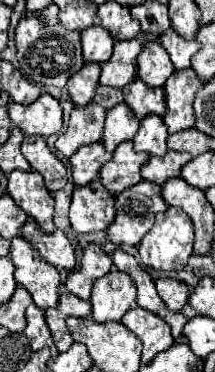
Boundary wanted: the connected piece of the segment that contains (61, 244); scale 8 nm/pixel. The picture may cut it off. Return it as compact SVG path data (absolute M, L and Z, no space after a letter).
M28 217L28 221L20 229L20 235L32 245L32 249L38 251L38 255L46 263L54 265L56 269L72 271L76 267L74 249L62 231L54 231L50 235L42 233L42 229L38 229L38 223L32 217Z

